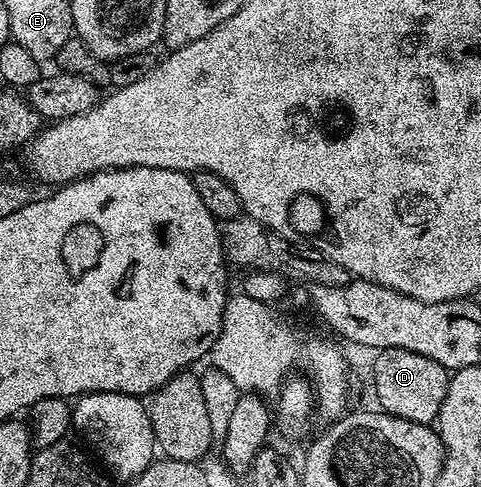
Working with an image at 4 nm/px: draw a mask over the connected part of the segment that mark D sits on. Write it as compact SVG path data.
M390 348L381 350L372 362L372 386L376 389L375 405L385 414L393 414L402 420L417 422L423 426L435 423L438 412L442 408L442 400L446 400L446 388L450 371L442 364L430 360L430 356L418 356L418 352L410 352L406 348Z

